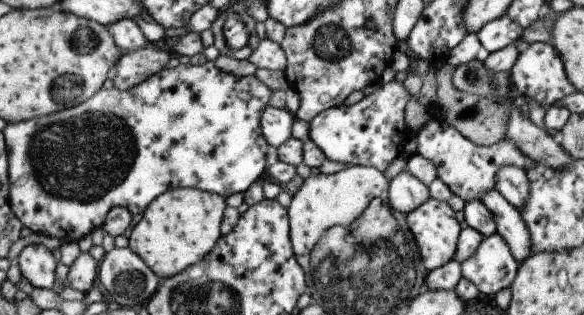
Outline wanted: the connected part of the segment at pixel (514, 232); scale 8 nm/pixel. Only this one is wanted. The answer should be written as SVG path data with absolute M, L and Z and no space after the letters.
M495 189L486 192L480 201L492 214L496 233L505 241L517 264L521 264L532 252L528 228L519 210L513 208Z

